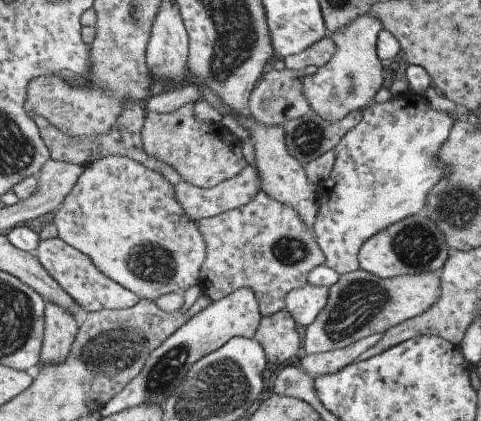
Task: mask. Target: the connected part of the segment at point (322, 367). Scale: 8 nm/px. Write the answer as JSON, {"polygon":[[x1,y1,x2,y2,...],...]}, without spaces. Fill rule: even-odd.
{"polygon":[[375,333,340,349,314,355,305,355,298,358,296,362,301,370,312,379,321,375,330,375,355,361,364,350,367,350,378,340,381,340,381,337,382,333]]}

